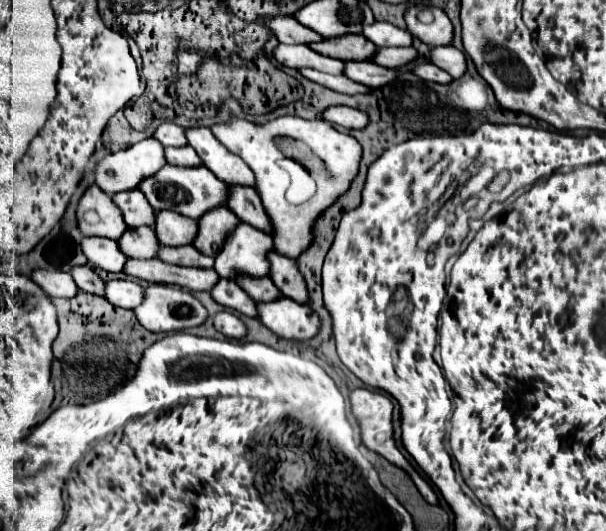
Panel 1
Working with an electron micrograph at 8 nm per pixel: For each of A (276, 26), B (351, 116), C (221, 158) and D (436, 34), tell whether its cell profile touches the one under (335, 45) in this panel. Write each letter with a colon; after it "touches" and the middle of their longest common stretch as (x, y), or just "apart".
A: touches (314, 41)
B: apart
C: apart
D: apart

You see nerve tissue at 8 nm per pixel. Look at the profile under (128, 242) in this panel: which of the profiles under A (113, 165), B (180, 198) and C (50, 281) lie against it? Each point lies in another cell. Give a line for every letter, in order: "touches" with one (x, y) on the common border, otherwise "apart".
A: apart
B: apart
C: apart

